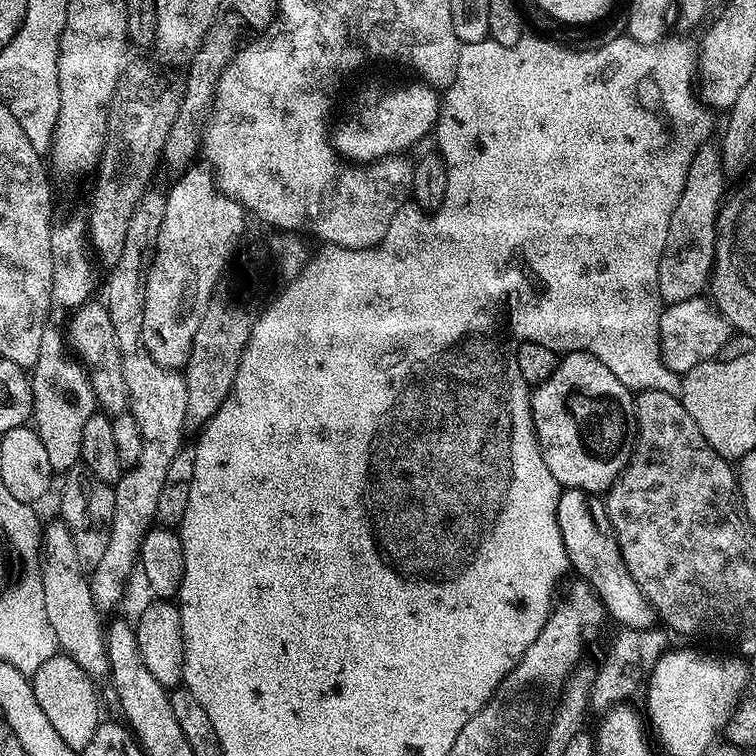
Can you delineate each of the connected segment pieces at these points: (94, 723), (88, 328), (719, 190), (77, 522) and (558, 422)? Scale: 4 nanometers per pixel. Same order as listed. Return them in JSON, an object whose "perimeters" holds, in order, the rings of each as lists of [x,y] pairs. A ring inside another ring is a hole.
{"perimeters":[[[[57,654],[33,673],[31,681],[38,704],[54,726],[54,730],[58,732],[58,736],[76,753],[83,753],[87,743],[94,738],[97,726],[102,722],[93,679],[88,677],[73,659]]],[[[93,298],[77,309],[71,316],[72,320],[72,342],[76,346],[75,353],[83,360],[89,369],[95,370],[91,373],[92,389],[96,391],[96,399],[99,407],[109,414],[119,414],[129,411],[130,401],[128,398],[128,387],[120,357],[120,346],[115,334],[115,324],[110,320],[107,303]]],[[[705,142],[696,149],[686,174],[686,186],[674,214],[670,214],[670,230],[664,253],[656,269],[658,290],[665,305],[686,302],[695,296],[704,296],[716,249],[716,226],[722,215],[721,206],[726,200],[724,192],[726,163],[721,149],[712,142]]],[[[78,463],[63,477],[64,489],[60,492],[60,510],[64,524],[74,538],[74,550],[78,550],[78,562],[86,570],[94,569],[106,554],[110,542],[110,530],[114,522],[116,494],[113,485],[102,482],[85,464]]],[[[570,352],[559,357],[550,378],[531,389],[530,399],[532,426],[550,474],[564,488],[607,493],[633,456],[636,406],[630,389],[590,352]]]]}

